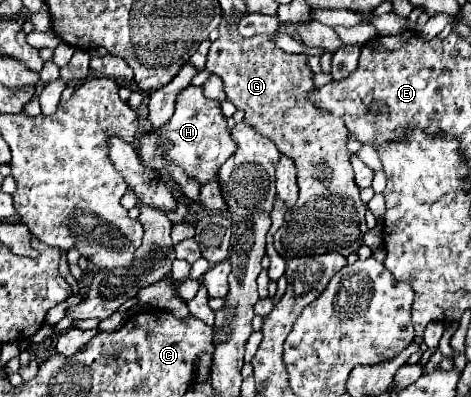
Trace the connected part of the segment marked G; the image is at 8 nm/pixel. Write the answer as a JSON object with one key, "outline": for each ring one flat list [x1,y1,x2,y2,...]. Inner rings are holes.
{"outline":[[225,22,219,26,221,36,211,44,207,56,207,70,217,74,225,82,227,98,237,106,237,110,245,112,243,122,253,126,259,134,273,138,275,146,281,154,289,156,297,166,297,184,299,184,299,200,297,204,287,210,283,226,275,232,275,248,285,258,291,260,295,256,307,254,327,254,339,252,349,256,357,252,363,244,363,236,367,234,365,212,367,206,359,198,359,186,353,182,353,166,351,166,351,152,347,150,347,128,341,118,331,114,321,114,311,102,307,102,305,94,315,84,311,80,311,70,307,66,305,54,287,54,273,44,273,34,263,34,255,38,241,38,237,30,227,30]]}

